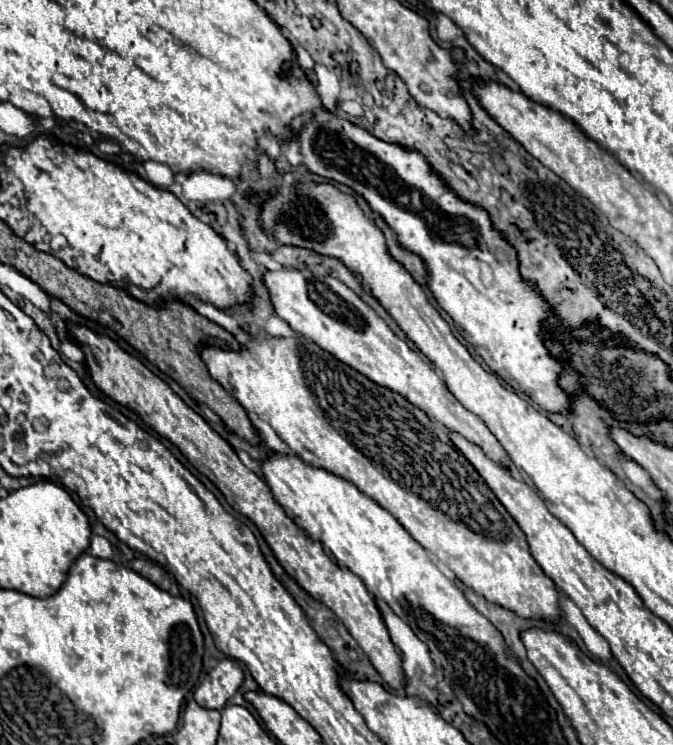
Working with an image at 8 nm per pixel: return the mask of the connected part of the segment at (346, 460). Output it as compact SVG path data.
M247 330L247 342L241 344L239 350L223 350L223 348L211 348L207 344L199 344L199 352L203 362L207 364L209 374L227 390L229 396L233 396L245 410L253 410L261 420L269 422L271 428L285 440L285 444L307 464L317 466L317 468L325 468L337 476L343 476L345 480L353 482L363 494L367 494L369 498L373 498L381 508L385 508L393 518L399 520L399 524L425 548L431 550L439 562L443 562L465 586L473 588L477 594L485 596L489 602L501 604L509 610L513 610L519 616L525 618L545 618L545 620L555 620L561 614L561 608L557 604L559 600L559 592L555 588L555 584L545 576L545 572L539 568L539 564L533 560L533 556L529 554L529 546L525 540L525 534L521 532L521 528L515 524L515 520L509 516L509 512L501 506L501 502L495 498L495 494L489 490L489 486L483 482L483 478L477 474L477 470L465 460L465 456L455 448L455 444L449 440L445 426L437 426L437 422L433 422L423 410L417 410L417 406L413 406L407 398L401 398L401 394L393 392L393 390L385 390L385 386L377 386L375 382L371 382L369 378L365 378L361 372L353 370L351 366L343 364L341 360L337 360L333 354L329 354L327 350L321 350L315 342L303 338L301 334L289 336L289 338L275 338L269 334L253 334Z

